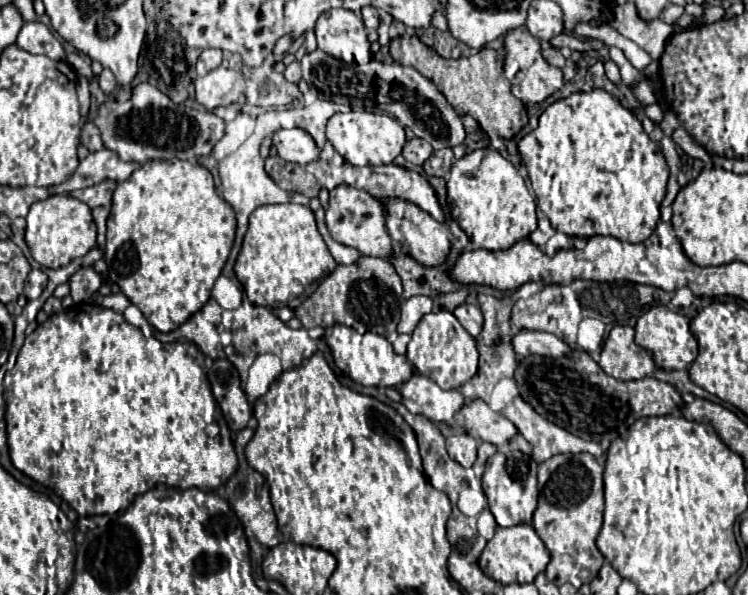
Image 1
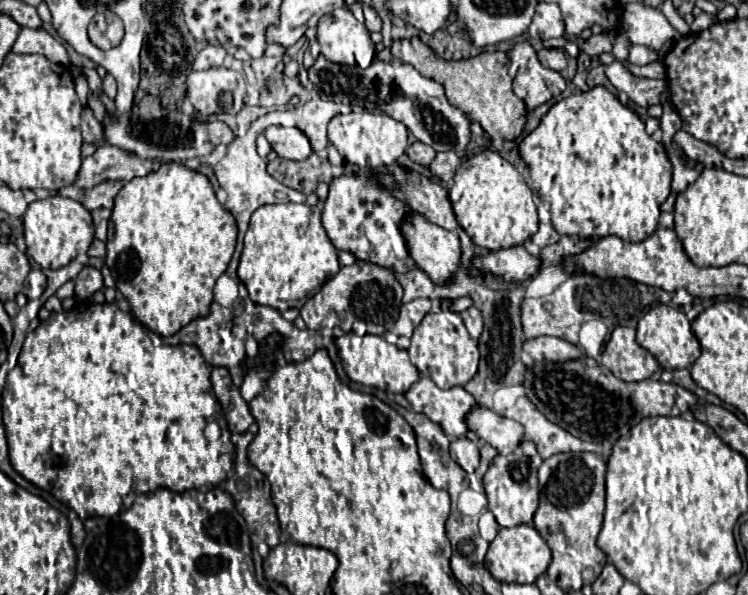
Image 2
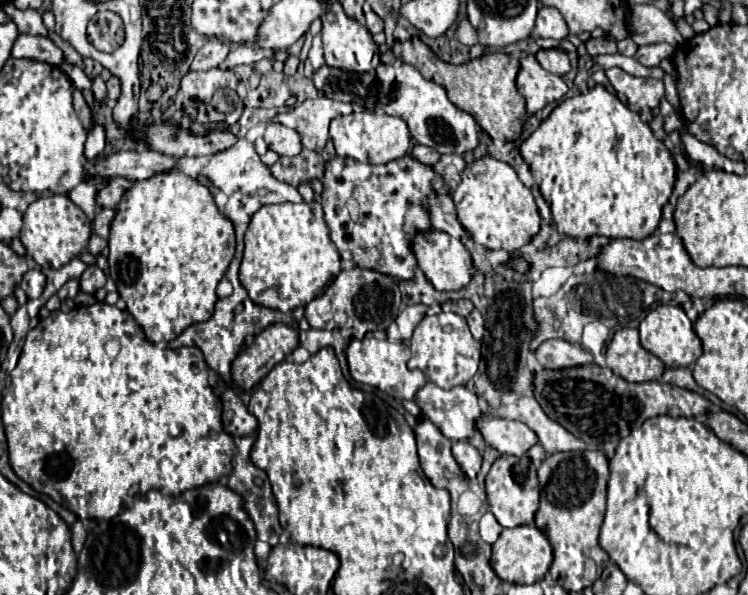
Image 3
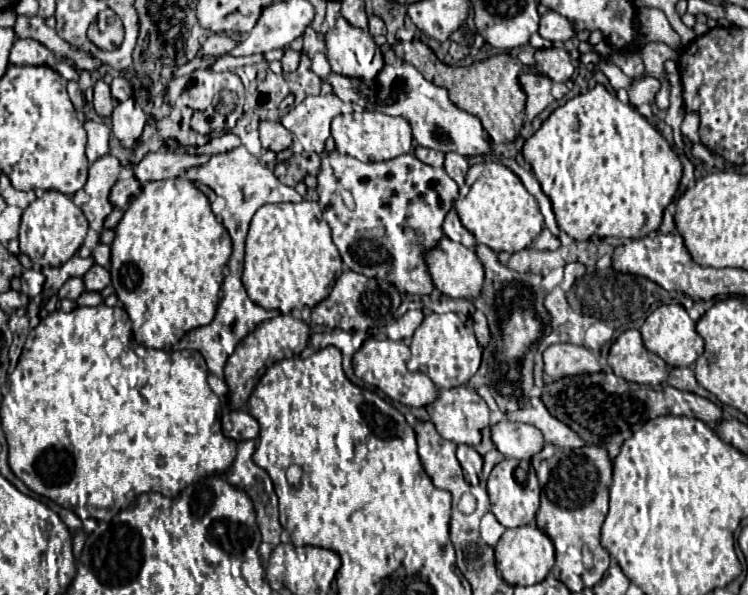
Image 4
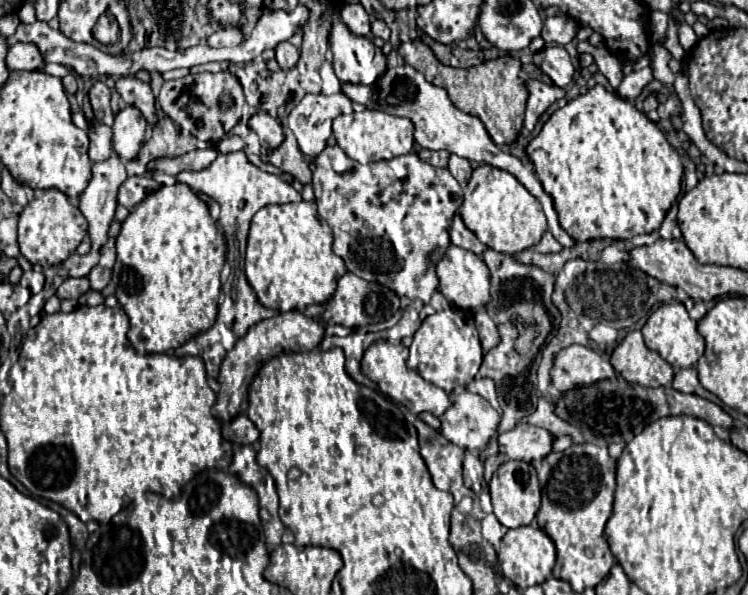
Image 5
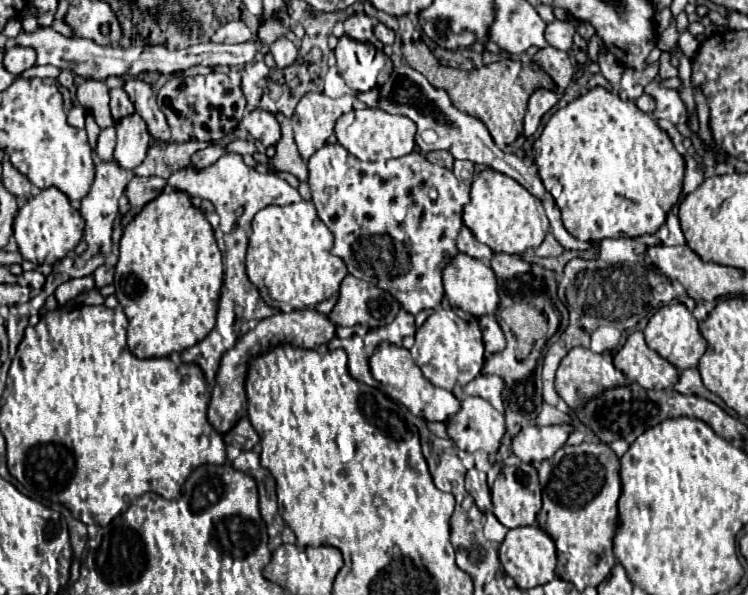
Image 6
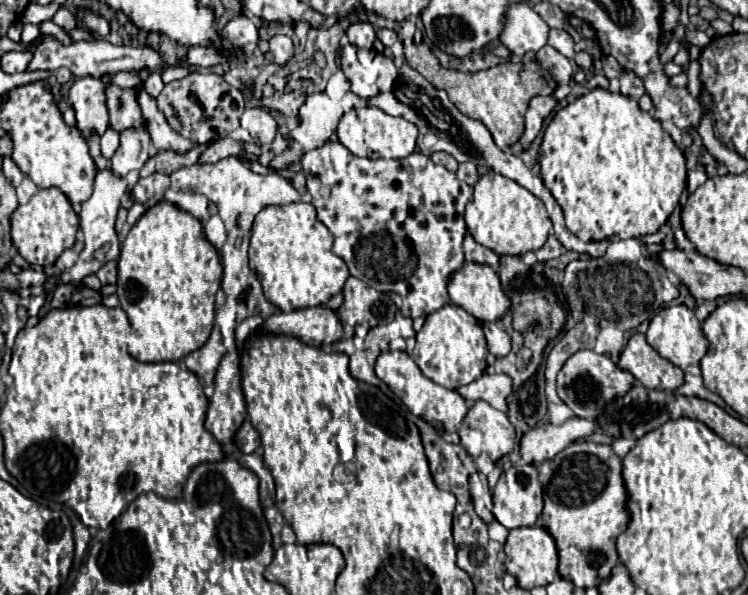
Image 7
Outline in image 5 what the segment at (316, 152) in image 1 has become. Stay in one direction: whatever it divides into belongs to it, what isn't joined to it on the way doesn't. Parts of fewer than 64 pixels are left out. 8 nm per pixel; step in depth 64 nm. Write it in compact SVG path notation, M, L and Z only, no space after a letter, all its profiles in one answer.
M258 112L250 118L250 128L258 134L260 138L260 144L262 148L266 150L276 150L282 142L284 142L284 132L282 132L282 126L276 118L272 118L270 114L266 112Z

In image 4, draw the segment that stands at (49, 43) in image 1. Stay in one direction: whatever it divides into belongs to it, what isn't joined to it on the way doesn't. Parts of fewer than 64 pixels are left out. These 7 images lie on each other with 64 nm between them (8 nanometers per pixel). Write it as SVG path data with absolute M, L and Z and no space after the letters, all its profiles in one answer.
M18 38L10 50L10 62L20 66L52 66L58 60L54 52L50 52L44 44L38 44L38 40Z

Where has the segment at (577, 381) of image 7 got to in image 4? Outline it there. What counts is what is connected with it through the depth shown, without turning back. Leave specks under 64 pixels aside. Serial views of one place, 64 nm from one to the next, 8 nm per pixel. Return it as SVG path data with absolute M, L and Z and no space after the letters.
M552 344L550 348L544 350L542 358L544 358L544 374L552 380L604 370L598 362L598 354L576 344Z

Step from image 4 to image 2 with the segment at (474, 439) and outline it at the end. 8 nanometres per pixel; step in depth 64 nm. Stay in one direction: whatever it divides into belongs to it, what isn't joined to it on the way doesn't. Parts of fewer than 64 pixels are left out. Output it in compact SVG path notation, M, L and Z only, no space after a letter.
M418 378L404 396L414 412L426 414L432 422L440 424L450 438L468 432L466 414L476 406L476 400L464 388L442 390L430 378Z

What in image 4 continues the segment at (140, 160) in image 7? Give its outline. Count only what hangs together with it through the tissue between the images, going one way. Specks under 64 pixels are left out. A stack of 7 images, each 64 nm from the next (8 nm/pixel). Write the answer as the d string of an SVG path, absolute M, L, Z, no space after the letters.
M134 96L120 102L112 110L110 118L112 118L112 132L124 146L132 146L142 134L142 128L146 124L146 114L142 112L140 102Z

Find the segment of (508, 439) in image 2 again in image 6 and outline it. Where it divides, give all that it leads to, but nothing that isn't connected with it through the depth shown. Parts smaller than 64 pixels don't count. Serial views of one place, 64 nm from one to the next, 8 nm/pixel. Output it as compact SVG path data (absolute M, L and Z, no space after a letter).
M524 424L522 430L512 438L512 454L518 456L522 462L538 464L554 456L556 450L564 448L570 432L574 432L572 426Z

